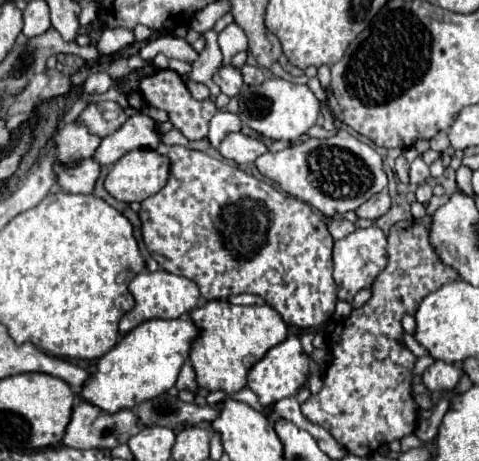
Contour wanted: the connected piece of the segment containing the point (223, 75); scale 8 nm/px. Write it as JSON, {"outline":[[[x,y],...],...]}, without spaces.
{"outline":[[[228,65],[228,67],[222,67],[216,75],[214,75],[214,83],[222,89],[222,93],[226,93],[228,97],[236,97],[242,89],[242,75],[238,73],[236,67]]]}

